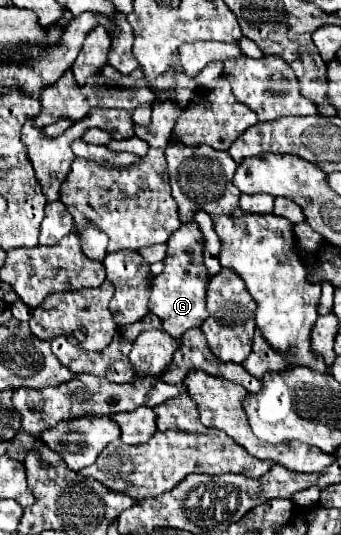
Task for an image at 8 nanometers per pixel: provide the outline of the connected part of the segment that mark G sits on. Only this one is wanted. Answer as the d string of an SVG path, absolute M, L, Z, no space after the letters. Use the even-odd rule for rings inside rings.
M195 220L185 222L169 236L163 264L163 272L151 282L149 310L159 316L163 330L167 330L173 338L181 338L187 330L199 328L207 319L205 297L209 279L203 260L203 232Z

